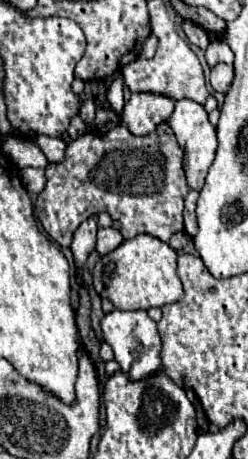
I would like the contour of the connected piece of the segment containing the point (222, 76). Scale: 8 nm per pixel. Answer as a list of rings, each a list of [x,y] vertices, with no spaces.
[[[218,63],[216,67],[212,67],[212,73],[210,73],[210,85],[214,91],[218,93],[226,93],[228,87],[232,85],[232,65],[226,65],[226,63]]]

